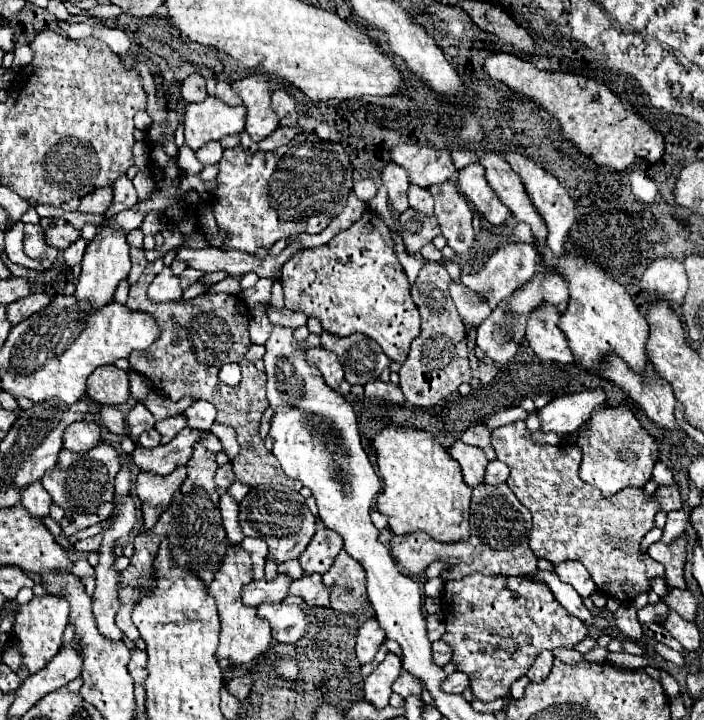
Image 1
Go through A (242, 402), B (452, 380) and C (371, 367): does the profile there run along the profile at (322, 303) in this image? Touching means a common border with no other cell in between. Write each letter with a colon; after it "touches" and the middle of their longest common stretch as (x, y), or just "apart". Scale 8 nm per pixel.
A: apart
B: touches (419, 320)
C: touches (364, 335)

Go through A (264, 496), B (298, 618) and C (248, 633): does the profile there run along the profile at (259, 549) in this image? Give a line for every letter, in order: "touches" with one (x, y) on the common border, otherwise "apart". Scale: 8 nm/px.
A: touches (263, 542)
B: apart
C: touches (249, 558)

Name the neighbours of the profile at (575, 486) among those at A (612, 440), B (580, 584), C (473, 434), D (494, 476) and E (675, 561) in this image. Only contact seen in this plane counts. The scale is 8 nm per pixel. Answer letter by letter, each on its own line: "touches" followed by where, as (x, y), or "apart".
A: touches (590, 483)
B: touches (584, 567)
C: touches (492, 445)
D: touches (506, 465)
E: touches (657, 561)

